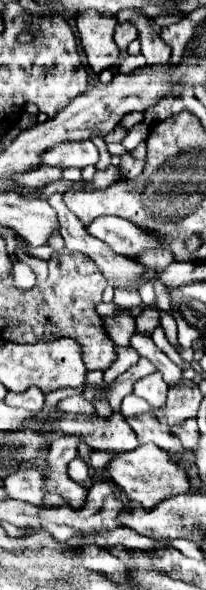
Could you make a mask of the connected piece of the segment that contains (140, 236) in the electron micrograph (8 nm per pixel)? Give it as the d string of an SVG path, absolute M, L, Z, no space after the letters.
M101 216L89 224L89 234L121 256L133 256L141 250L161 248L161 240L153 238L149 232L137 228L133 222L117 216Z

